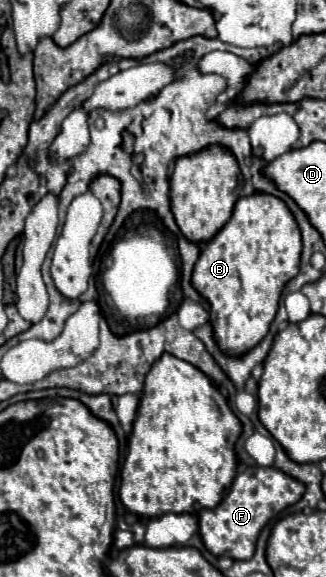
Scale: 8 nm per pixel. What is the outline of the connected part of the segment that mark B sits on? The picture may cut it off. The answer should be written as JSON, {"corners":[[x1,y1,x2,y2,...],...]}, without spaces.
{"corners":[[262,192,240,198,230,220,216,232,214,238,206,242,194,266,192,284,210,302,210,324,214,324,214,336,218,336,218,344,222,344,226,352,248,352,254,344,258,344,258,340,262,340,262,336,266,336,270,322,276,316,278,300,286,282,298,274,300,252,300,228,286,202]]}

